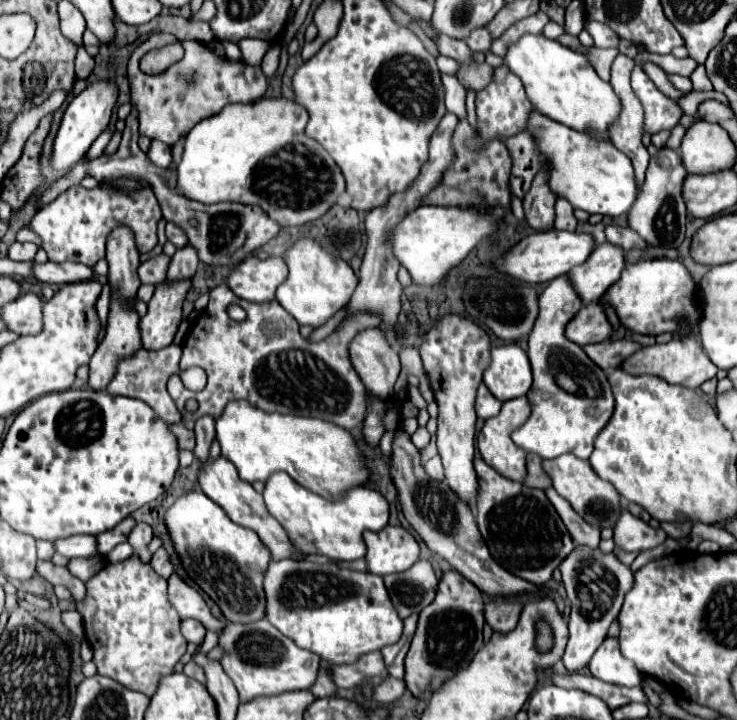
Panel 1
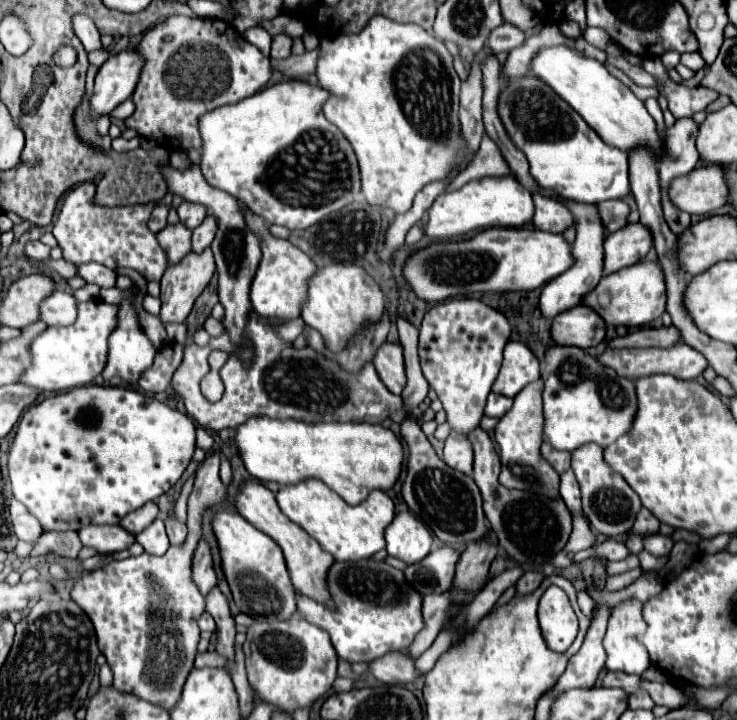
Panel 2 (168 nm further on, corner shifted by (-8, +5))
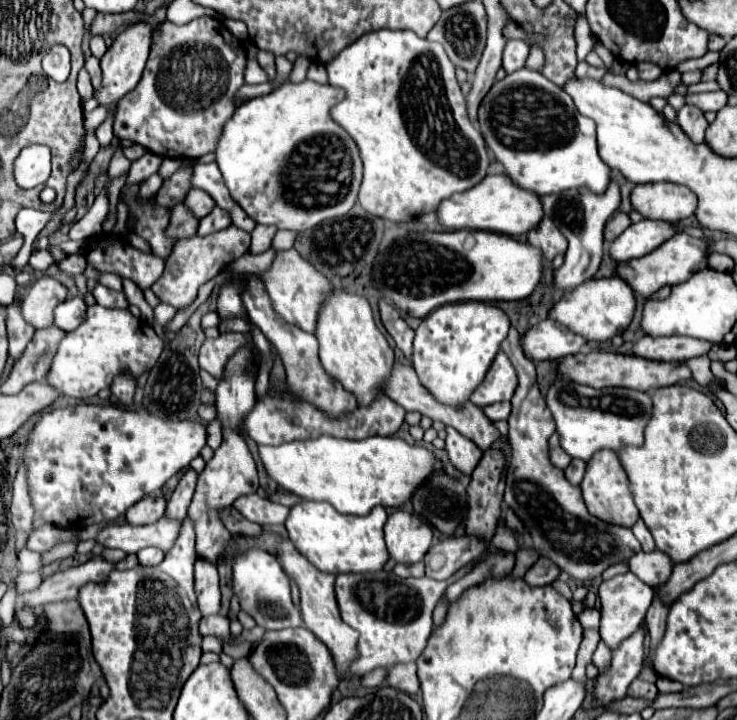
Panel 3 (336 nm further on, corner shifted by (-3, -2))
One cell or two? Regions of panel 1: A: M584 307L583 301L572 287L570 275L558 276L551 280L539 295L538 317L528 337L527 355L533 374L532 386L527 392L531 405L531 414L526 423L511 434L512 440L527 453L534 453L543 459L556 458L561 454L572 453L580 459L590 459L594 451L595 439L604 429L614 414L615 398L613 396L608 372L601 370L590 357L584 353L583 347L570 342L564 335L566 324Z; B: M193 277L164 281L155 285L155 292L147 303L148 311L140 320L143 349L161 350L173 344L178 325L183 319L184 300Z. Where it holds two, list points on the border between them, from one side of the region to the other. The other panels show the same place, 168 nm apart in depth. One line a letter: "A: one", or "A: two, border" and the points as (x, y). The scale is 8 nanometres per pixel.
A: one
B: one

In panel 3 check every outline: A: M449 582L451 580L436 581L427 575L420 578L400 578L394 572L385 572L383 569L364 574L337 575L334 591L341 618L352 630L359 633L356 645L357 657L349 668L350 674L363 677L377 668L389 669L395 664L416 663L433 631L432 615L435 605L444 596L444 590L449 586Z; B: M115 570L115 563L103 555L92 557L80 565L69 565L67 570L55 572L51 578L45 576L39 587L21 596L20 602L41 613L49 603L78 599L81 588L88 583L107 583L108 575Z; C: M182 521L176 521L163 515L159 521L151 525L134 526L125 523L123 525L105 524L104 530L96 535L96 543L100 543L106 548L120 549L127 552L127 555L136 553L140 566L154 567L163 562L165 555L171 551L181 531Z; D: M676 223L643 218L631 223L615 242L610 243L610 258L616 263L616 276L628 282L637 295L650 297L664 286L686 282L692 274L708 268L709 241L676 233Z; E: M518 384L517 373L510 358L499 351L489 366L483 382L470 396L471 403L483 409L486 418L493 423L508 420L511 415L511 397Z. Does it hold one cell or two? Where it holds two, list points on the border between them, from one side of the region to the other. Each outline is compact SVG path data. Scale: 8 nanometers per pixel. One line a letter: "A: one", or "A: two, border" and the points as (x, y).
A: one
B: one
C: two, border (136, 553), (142, 547), (153, 545), (165, 554)
D: two, border (675, 232), (669, 239), (645, 255), (631, 257), (628, 260), (616, 263)
E: two, border (509, 401), (498, 401), (481, 408)

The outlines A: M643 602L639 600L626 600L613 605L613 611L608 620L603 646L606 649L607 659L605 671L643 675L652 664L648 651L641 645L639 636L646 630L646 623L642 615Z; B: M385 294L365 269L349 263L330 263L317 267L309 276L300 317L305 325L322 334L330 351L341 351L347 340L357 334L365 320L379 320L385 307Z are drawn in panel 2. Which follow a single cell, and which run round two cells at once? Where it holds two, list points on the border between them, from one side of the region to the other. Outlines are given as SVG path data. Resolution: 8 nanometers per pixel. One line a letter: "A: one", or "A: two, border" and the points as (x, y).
A: one
B: one

